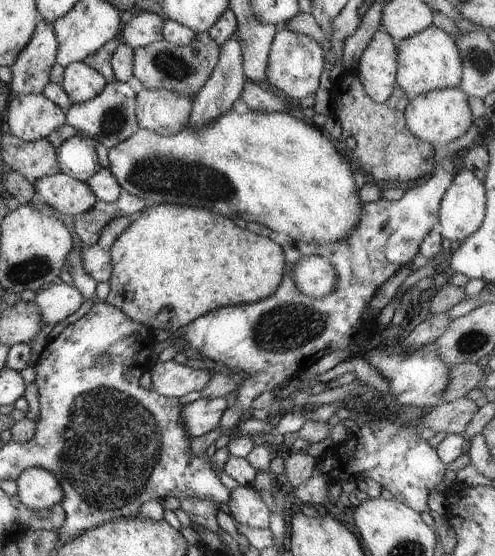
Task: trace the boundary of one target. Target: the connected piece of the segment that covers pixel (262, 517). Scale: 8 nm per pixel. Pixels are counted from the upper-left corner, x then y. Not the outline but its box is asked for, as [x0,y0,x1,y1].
[224,485,270,529]

